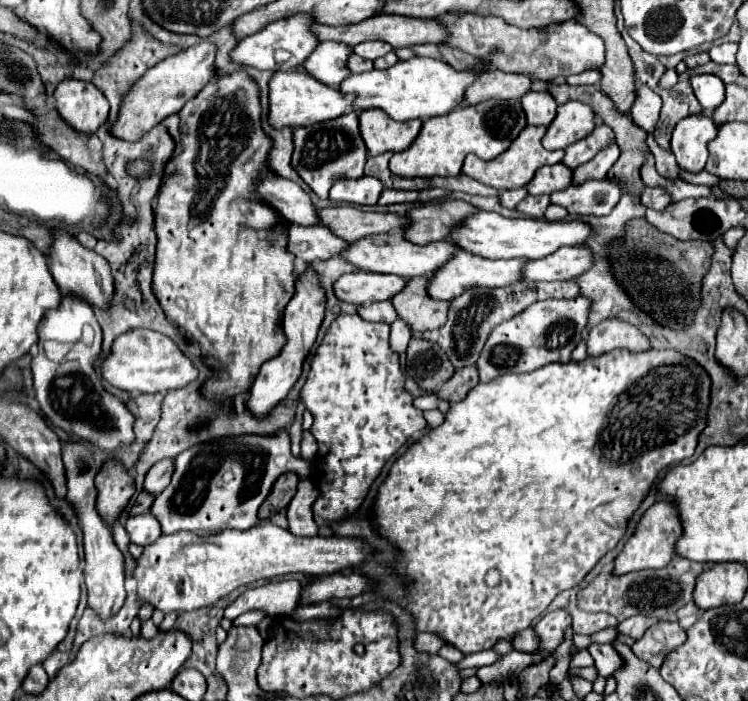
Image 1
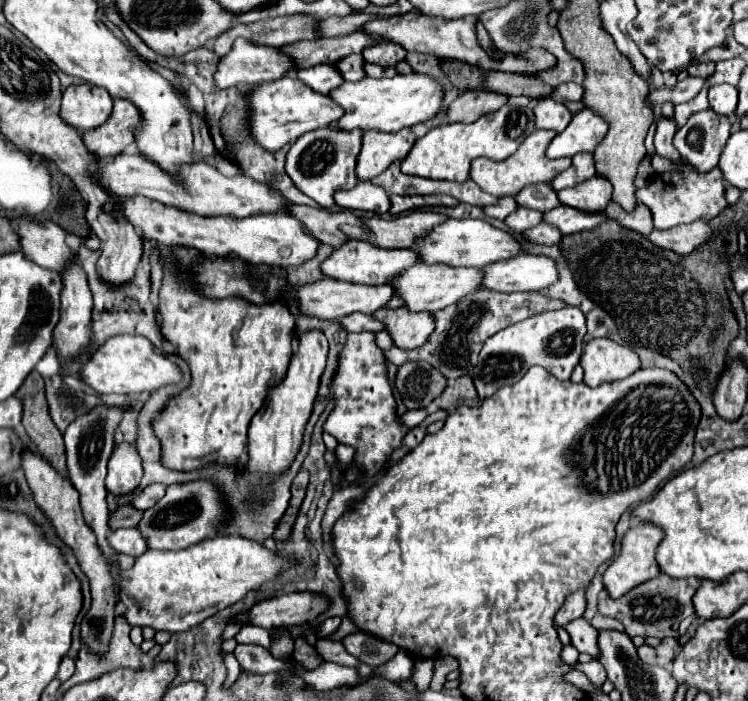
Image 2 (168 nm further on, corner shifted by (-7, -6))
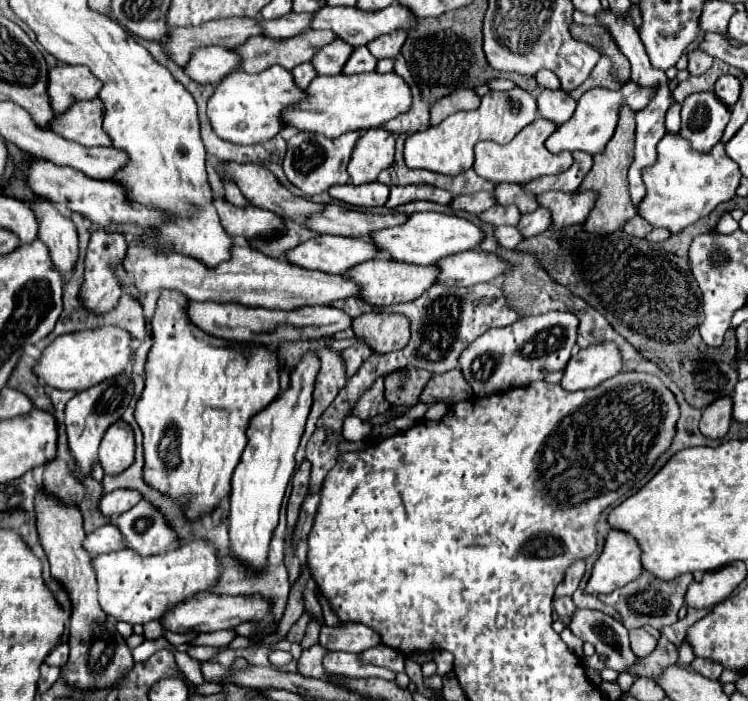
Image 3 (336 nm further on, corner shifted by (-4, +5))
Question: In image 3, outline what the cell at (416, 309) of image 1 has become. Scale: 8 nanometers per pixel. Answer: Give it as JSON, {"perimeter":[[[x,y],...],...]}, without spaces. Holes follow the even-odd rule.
{"perimeter":[[[363,313],[353,321],[353,331],[375,353],[403,349],[409,341],[409,321],[403,315]]]}

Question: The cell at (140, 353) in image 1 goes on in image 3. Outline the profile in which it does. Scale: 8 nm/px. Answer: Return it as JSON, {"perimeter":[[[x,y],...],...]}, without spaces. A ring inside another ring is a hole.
{"perimeter":[[[99,327],[89,331],[67,333],[57,337],[53,343],[49,343],[43,349],[33,373],[37,375],[39,381],[43,381],[49,387],[61,391],[85,391],[101,383],[103,379],[115,377],[127,369],[131,355],[129,343],[131,335],[117,327]]]}

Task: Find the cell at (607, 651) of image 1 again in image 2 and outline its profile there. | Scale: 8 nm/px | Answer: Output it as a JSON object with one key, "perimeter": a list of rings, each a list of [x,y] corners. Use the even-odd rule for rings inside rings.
{"perimeter":[[[578,618],[564,626],[572,638],[572,644],[578,648],[578,652],[588,652],[594,660],[600,660],[600,648],[598,648],[598,632],[584,620]]]}

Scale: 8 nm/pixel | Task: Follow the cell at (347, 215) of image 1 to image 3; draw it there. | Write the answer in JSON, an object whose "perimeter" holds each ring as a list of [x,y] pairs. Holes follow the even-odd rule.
{"perimeter":[[[217,161],[215,163],[215,171],[219,173],[221,179],[231,179],[239,191],[249,199],[251,205],[255,207],[261,207],[261,209],[267,209],[267,211],[273,211],[281,217],[289,217],[289,219],[295,219],[295,221],[303,221],[305,217],[321,211],[325,205],[321,203],[311,203],[307,199],[301,199],[301,197],[295,197],[289,189],[285,189],[277,177],[273,177],[273,173],[269,169],[265,169],[263,165],[259,163],[233,163],[233,161]]]}

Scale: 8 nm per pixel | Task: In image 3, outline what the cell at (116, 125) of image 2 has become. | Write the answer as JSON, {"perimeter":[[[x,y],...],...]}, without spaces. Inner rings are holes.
{"perimeter":[[[91,99],[77,101],[65,113],[55,115],[49,129],[85,147],[109,147],[111,139],[103,131],[101,123],[103,123],[101,99]]]}

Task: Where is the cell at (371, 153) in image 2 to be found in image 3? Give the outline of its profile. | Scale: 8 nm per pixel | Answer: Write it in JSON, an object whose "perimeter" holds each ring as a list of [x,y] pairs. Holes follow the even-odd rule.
{"perimeter":[[[369,129],[355,145],[351,161],[347,165],[353,185],[377,181],[379,173],[393,163],[395,135],[385,129]]]}

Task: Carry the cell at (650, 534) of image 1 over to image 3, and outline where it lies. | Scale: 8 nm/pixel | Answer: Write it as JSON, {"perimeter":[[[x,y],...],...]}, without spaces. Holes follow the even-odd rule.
{"perimeter":[[[611,529],[607,533],[603,553],[599,555],[591,571],[585,593],[595,597],[611,593],[619,587],[625,587],[641,573],[643,573],[641,549],[637,547],[637,541],[623,531]]]}

